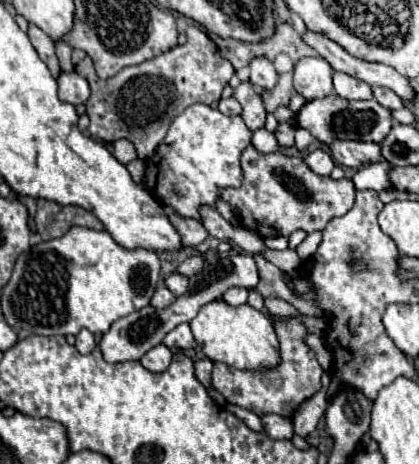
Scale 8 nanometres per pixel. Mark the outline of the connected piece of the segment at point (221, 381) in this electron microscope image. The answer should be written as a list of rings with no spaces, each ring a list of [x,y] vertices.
[[[271,315],[271,323],[273,323],[277,339],[279,339],[279,363],[275,367],[259,369],[259,371],[235,369],[235,367],[227,367],[225,363],[215,363],[213,387],[227,399],[227,403],[245,407],[259,417],[263,417],[267,413],[277,413],[277,415],[289,417],[295,413],[295,409],[303,401],[307,401],[321,389],[323,369],[317,363],[315,351],[305,343],[309,329],[299,317]]]

